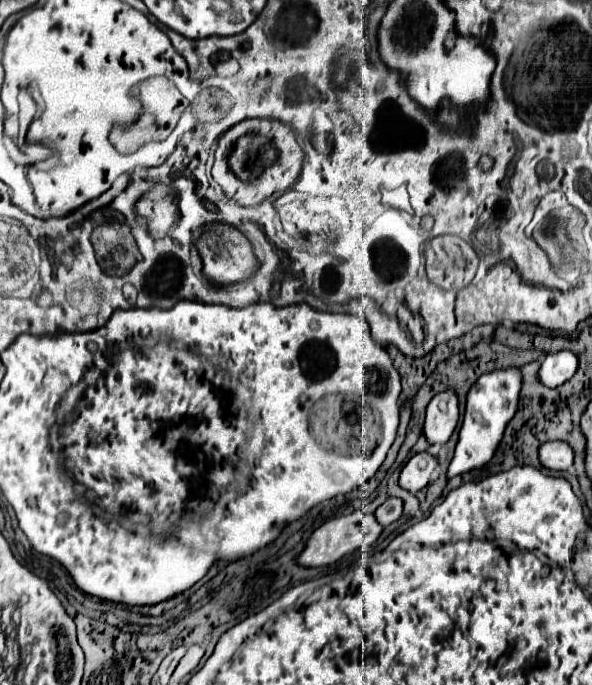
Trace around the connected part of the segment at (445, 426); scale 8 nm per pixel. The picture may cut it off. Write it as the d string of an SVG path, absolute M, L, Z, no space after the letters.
M454 390L440 392L432 398L426 410L426 424L424 434L430 444L446 444L452 436L460 418L458 396Z

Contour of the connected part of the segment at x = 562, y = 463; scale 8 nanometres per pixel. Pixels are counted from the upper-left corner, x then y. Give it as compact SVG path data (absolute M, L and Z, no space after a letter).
M546 442L540 446L540 460L550 470L568 470L574 462L574 450L566 442Z

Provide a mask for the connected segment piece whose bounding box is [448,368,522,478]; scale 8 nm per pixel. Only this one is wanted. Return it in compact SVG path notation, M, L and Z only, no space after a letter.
M520 368L492 370L492 372L482 374L478 378L478 382L468 392L466 414L464 414L464 422L460 428L460 440L456 444L456 454L454 454L450 468L448 468L448 478L476 470L476 468L482 468L492 460L492 456L494 456L494 452L496 452L496 448L504 436L508 422L514 418L514 414L518 410L520 390L522 390Z

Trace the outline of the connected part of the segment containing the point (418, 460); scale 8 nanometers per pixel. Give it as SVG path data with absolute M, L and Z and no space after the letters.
M418 452L414 454L408 464L402 468L402 474L400 474L400 486L404 490L410 490L410 492L420 492L422 488L428 486L430 482L430 476L434 472L434 468L438 466L438 458L428 454L428 452Z

